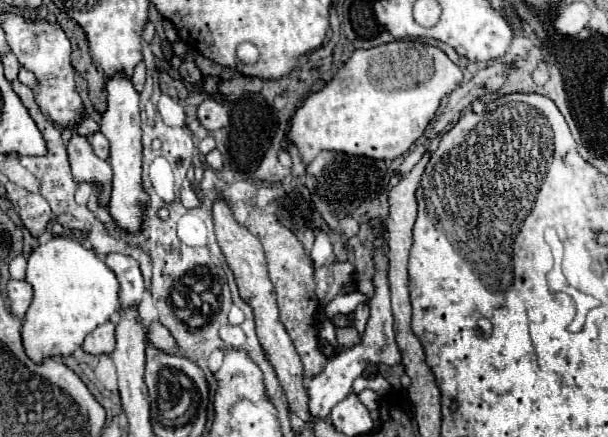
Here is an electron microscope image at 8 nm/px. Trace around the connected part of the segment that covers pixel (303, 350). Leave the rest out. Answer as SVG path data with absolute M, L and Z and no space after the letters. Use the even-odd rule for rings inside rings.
M271 202L269 206L265 206L263 210L253 208L245 220L245 226L251 234L255 234L265 250L267 256L267 266L269 266L269 278L275 286L277 292L277 304L279 304L279 314L281 314L281 322L285 326L285 330L289 332L301 360L305 366L305 378L313 378L315 374L319 374L327 362L327 358L323 356L321 348L319 348L319 340L317 340L317 328L315 328L315 310L317 310L317 296L315 296L315 280L313 280L313 262L311 258L305 254L301 242L297 240L297 236L281 226L275 218L277 212L277 202Z

